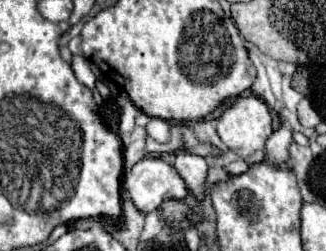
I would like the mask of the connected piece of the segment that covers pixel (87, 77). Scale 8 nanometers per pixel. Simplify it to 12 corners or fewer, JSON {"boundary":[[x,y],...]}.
{"boundary":[[73,55],[77,79],[89,89],[95,87],[95,73],[83,55]]}

